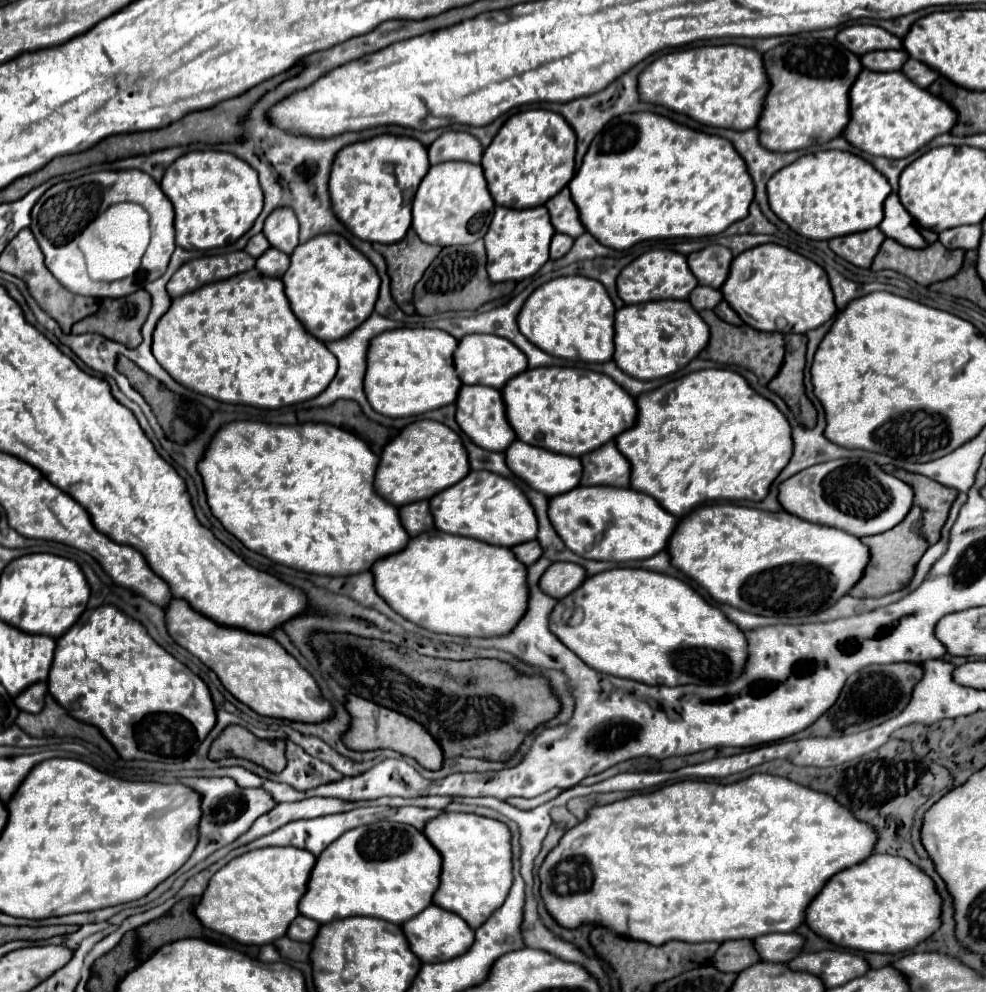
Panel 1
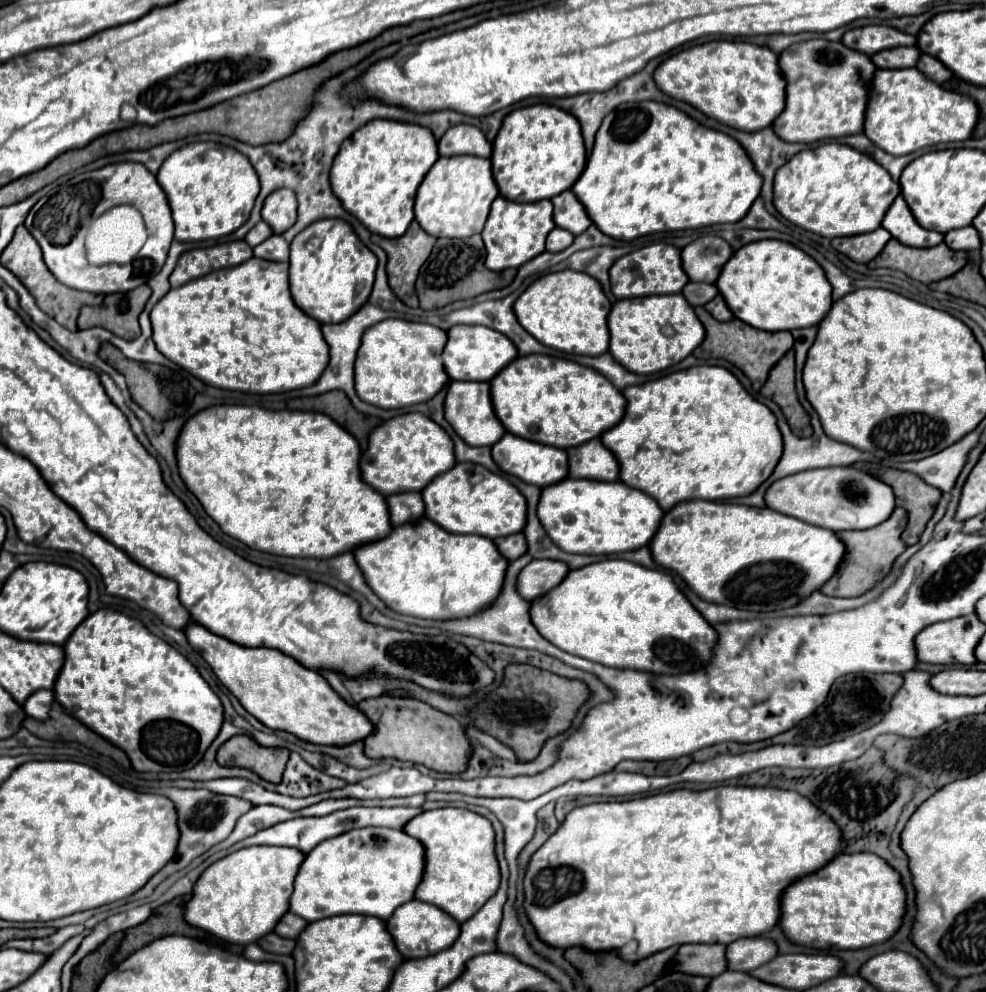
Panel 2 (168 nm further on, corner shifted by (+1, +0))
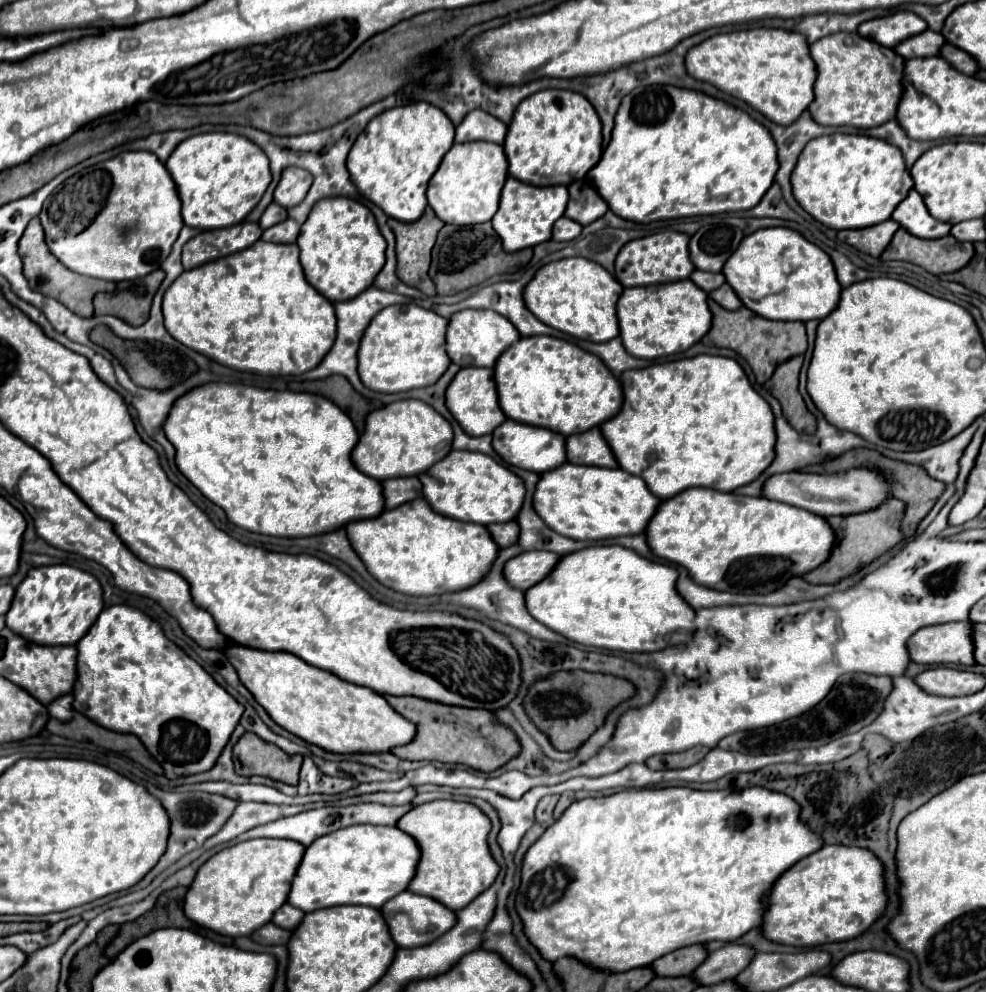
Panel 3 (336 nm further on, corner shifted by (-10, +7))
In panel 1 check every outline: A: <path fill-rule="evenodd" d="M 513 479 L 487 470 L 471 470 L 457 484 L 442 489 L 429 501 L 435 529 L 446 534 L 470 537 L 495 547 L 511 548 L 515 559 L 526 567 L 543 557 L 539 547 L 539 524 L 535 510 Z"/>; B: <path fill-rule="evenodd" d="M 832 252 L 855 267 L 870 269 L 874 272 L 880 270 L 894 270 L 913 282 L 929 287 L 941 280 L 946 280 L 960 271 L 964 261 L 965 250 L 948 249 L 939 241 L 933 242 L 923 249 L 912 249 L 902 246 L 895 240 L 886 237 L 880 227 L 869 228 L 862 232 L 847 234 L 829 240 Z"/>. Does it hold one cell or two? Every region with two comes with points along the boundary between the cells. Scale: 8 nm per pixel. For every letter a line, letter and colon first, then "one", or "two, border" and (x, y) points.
A: two, border (536, 538), (523, 543), (517, 543), (511, 548)
B: two, border (886, 237), (873, 257), (870, 264), (871, 267)

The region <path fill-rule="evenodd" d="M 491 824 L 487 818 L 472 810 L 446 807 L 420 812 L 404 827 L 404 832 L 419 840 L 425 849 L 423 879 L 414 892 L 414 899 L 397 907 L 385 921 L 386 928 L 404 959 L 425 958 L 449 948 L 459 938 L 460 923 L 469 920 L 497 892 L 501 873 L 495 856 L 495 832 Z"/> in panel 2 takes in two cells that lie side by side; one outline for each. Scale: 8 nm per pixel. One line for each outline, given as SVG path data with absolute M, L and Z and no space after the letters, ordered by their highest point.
M456 807L423 811L409 820L404 832L419 840L425 849L423 879L414 892L414 899L433 904L459 923L469 920L500 886L501 873L491 824L472 810Z
M417 899L397 907L385 924L397 950L401 956L404 956L404 959L425 958L437 954L441 950L446 950L455 943L461 932L460 923L447 912L437 909L433 904L420 902Z

